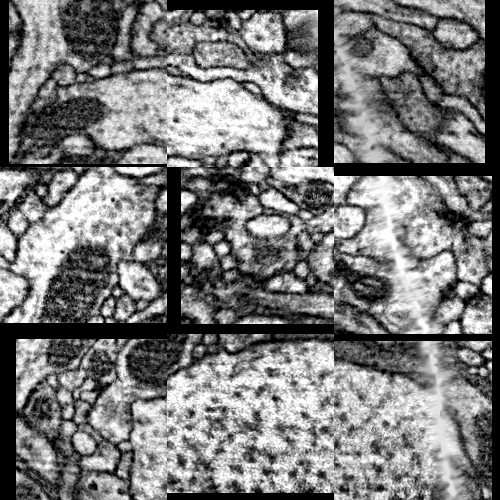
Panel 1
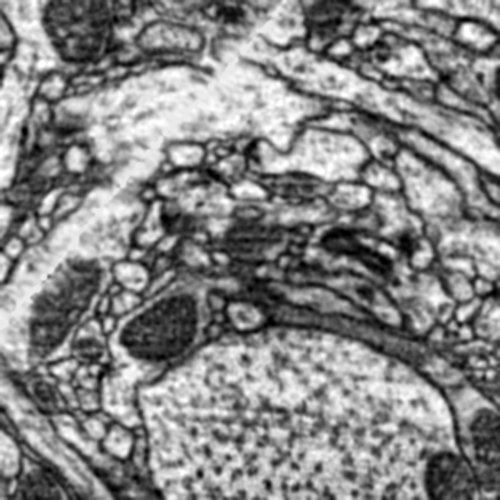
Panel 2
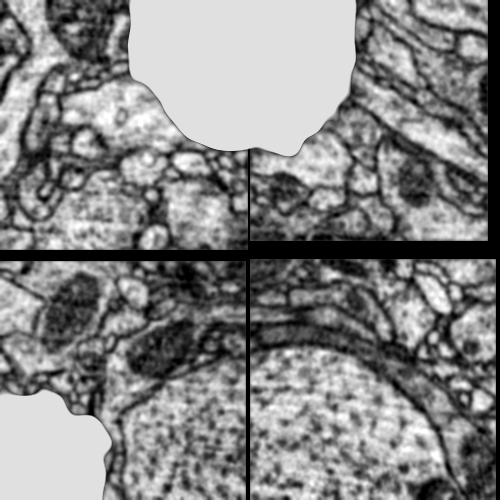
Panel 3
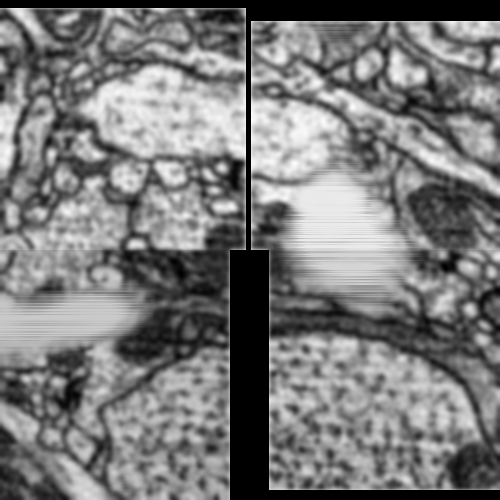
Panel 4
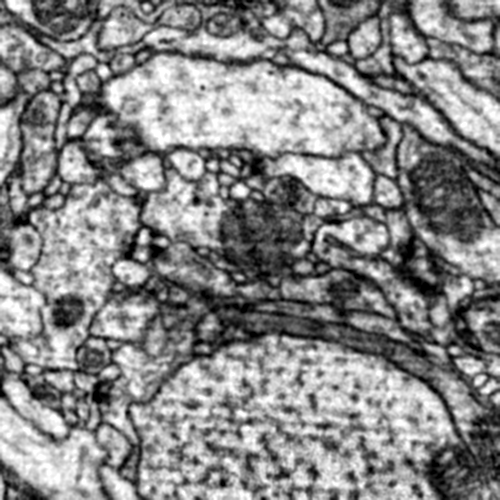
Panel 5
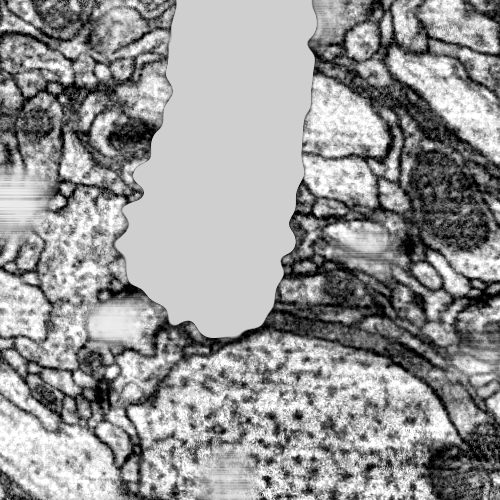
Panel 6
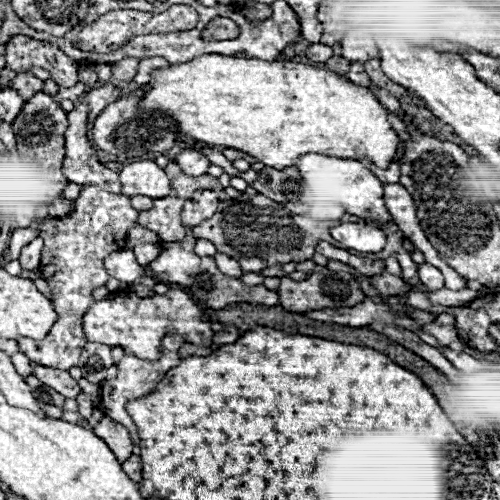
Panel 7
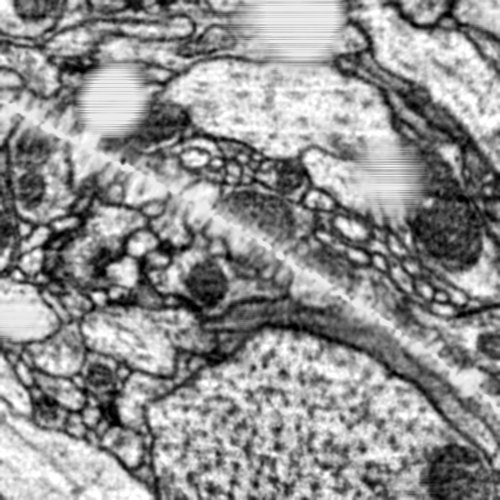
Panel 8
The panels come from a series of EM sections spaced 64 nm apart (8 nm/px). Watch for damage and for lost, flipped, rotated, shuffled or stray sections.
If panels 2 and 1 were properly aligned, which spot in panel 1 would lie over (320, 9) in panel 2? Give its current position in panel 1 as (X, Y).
(306, 23)

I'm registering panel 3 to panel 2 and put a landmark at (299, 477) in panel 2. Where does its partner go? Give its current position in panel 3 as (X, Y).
(274, 491)

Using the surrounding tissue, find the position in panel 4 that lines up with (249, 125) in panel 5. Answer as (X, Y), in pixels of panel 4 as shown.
(235, 138)

